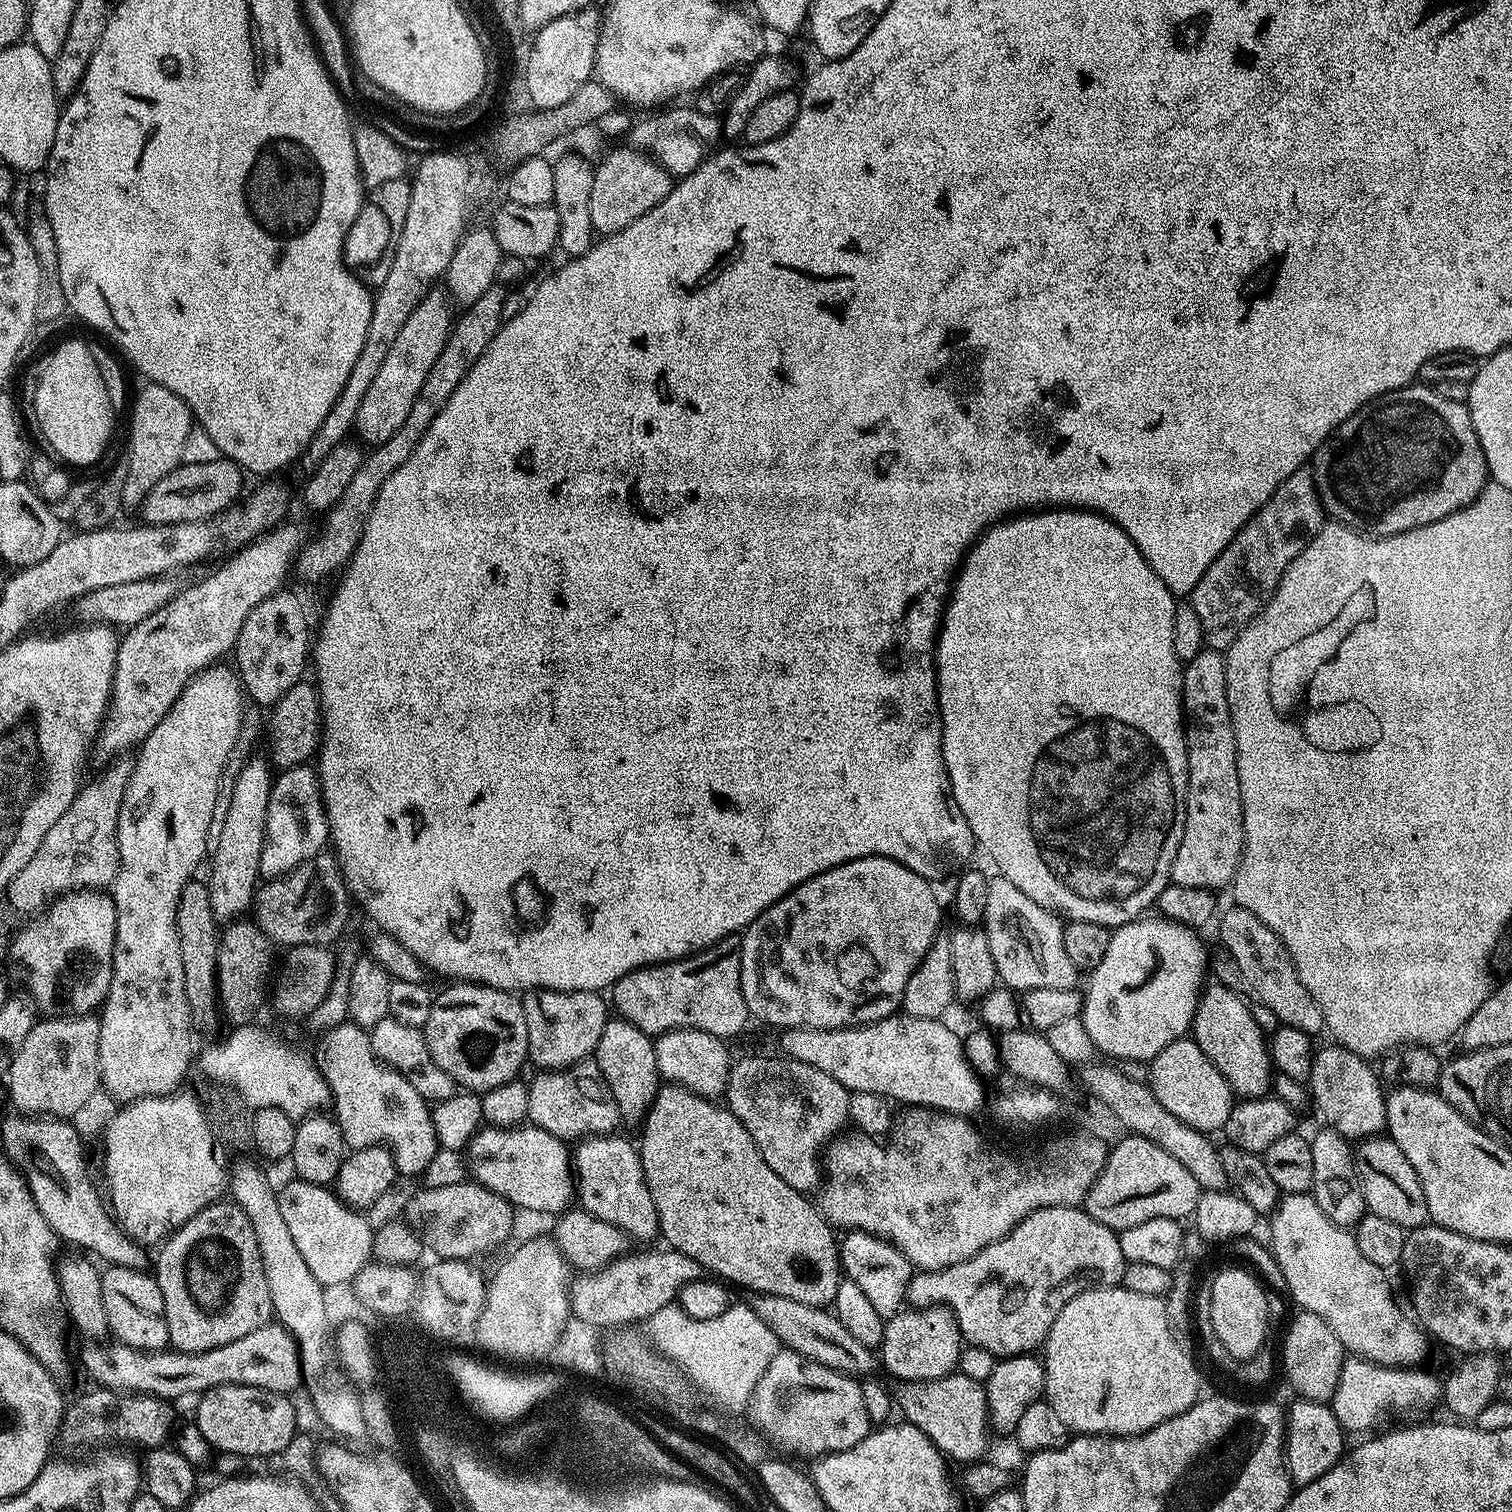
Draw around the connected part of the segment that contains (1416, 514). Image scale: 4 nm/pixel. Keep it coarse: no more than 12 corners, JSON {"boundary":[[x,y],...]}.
{"boundary":[[1467,403],[1362,406],[1310,461],[1369,536],[1451,518],[1490,477]]}

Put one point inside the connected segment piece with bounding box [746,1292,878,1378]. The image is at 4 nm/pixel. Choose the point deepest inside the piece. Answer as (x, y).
(815, 1333)

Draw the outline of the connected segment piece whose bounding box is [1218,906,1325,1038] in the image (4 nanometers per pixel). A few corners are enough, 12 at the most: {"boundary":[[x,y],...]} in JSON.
{"boundary":[[1242,906],[1220,940],[1252,1000],[1313,1038],[1322,1010],[1283,940]]}

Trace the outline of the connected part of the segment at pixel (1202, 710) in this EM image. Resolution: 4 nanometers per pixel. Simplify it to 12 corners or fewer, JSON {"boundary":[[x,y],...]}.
{"boundary":[[1224,652],[1183,665],[1188,796],[1171,883],[1217,890],[1244,853]]}

